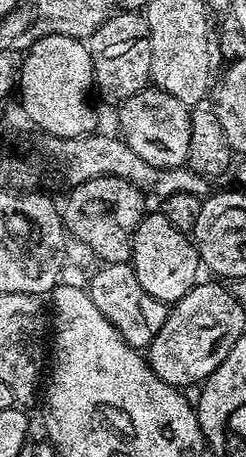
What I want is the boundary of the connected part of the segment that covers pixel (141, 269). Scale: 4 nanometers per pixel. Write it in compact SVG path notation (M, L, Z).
M147 213L140 219L131 236L129 262L137 281L141 281L141 289L168 305L185 297L185 293L189 293L200 278L201 264L192 240L188 236L186 239L163 215Z

